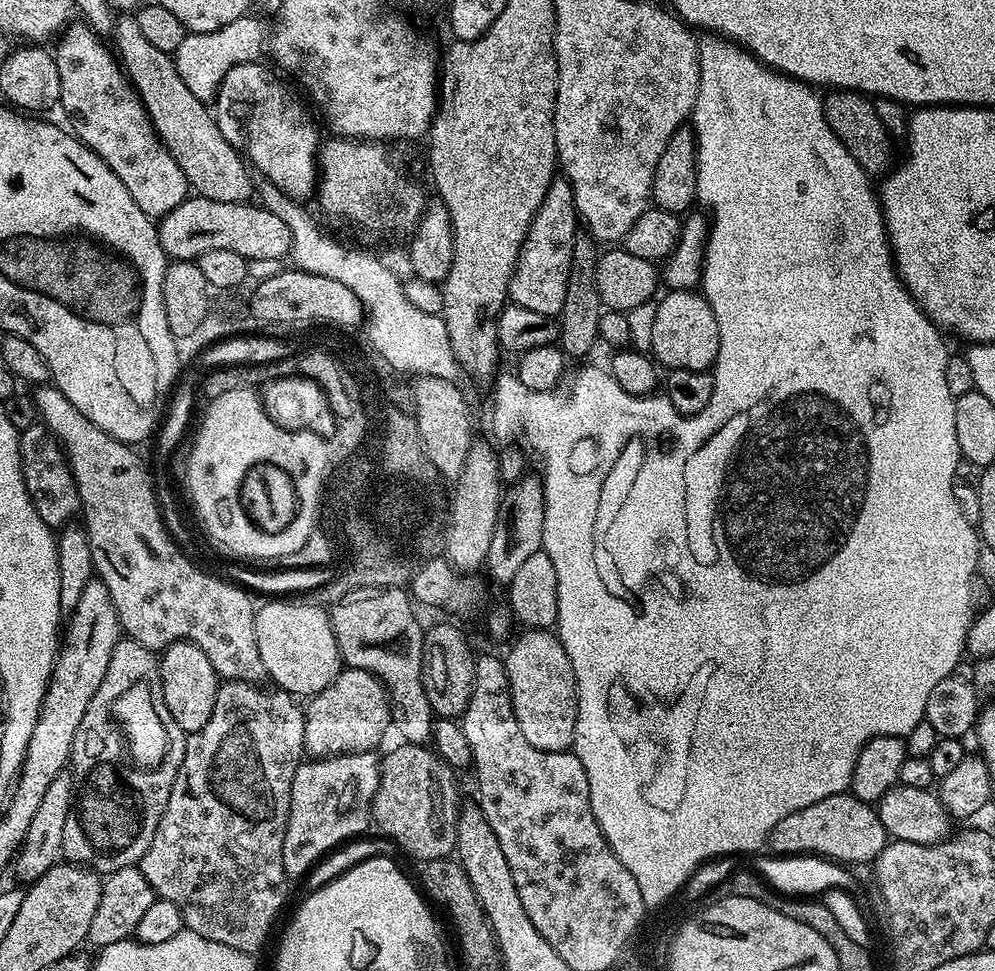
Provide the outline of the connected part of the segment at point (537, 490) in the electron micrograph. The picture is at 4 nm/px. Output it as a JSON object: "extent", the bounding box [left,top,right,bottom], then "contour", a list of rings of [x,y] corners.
{"extent":[486,474,544,586],"contour":[[[525,474],[516,484],[503,493],[500,518],[496,521],[494,538],[490,542],[490,554],[486,573],[494,583],[506,586],[514,573],[523,566],[530,554],[541,551],[542,522],[544,521],[544,482],[539,475]]]}

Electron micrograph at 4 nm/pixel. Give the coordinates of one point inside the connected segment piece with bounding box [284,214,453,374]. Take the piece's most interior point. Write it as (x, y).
(389, 311)

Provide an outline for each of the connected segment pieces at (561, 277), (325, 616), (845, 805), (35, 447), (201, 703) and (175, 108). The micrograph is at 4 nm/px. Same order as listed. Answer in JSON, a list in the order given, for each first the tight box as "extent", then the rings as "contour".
[{"extent":[509,178,578,317],"contour":[[[557,178],[546,190],[546,198],[530,222],[530,230],[510,278],[509,301],[526,310],[534,310],[534,314],[559,317],[562,302],[566,302],[566,278],[577,235],[578,217],[572,186],[567,180]]]},{"extent":[254,598,342,698],"contour":[[[272,598],[269,604],[256,608],[254,634],[258,638],[258,654],[262,654],[262,666],[267,679],[277,689],[292,693],[297,698],[311,698],[320,692],[342,671],[340,647],[334,638],[331,615],[315,602],[291,604],[288,598]]]},{"extent":[767,792,890,866],"contour":[[[839,792],[836,796],[822,798],[822,802],[814,802],[814,806],[806,806],[806,810],[794,810],[794,814],[786,814],[778,826],[768,836],[767,847],[778,856],[810,856],[824,857],[825,860],[839,862],[844,866],[864,864],[875,861],[876,856],[890,843],[888,831],[882,826],[880,816],[875,807],[867,800],[859,800],[848,792]]]},{"extent":[20,423,81,530],"contour":[[[34,423],[20,433],[20,465],[26,490],[34,502],[34,510],[38,510],[38,518],[42,518],[42,522],[46,522],[53,530],[60,530],[65,524],[73,523],[81,511],[78,486],[68,468],[68,458],[59,440],[43,423]]]},{"extent":[158,640,222,734],"contour":[[[179,640],[163,649],[158,660],[159,676],[158,695],[166,698],[166,710],[170,710],[174,722],[178,722],[186,734],[202,730],[202,726],[210,722],[210,714],[214,714],[214,702],[222,683],[214,666],[210,666],[210,658],[206,658],[204,651],[191,640]]]},{"extent":[115,14,253,204],"contour":[[[132,14],[117,15],[115,40],[118,59],[128,79],[132,81],[137,96],[144,103],[144,109],[152,120],[152,129],[174,162],[178,162],[182,174],[186,174],[189,189],[195,195],[205,196],[214,202],[242,204],[251,201],[253,173],[249,165],[236,148],[230,146],[226,138],[222,138],[222,130],[218,130],[216,117],[209,105],[190,94],[186,82],[182,82],[182,74],[178,74],[175,59],[169,53],[155,48],[144,37]]]}]

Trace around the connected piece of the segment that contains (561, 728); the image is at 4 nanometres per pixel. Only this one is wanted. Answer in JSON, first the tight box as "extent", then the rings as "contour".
{"extent":[503,630,576,752],"contour":[[[524,630],[503,657],[504,669],[510,682],[514,718],[534,750],[567,752],[574,742],[576,679],[574,666],[562,646],[559,635],[552,630]]]}

